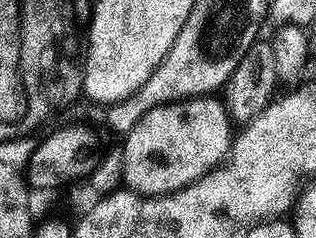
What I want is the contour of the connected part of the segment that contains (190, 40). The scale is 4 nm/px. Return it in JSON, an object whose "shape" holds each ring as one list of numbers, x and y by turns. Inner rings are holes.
{"shape":[[185,18,185,22,189,24,181,26,181,34,177,34,173,46,169,46,169,54,165,54,161,66,157,66,157,70,153,70,153,74,149,74,144,84,136,92,129,94,129,98,119,100,106,109,107,124,113,131,126,134,129,130,133,130,133,126,137,126,142,116,149,114,149,110,162,104,172,104,175,100,192,100,194,96,218,93,233,74,233,70,237,70,237,64,205,64,205,60,199,58,199,54,195,54,197,24,193,24,195,20,189,18]]}

